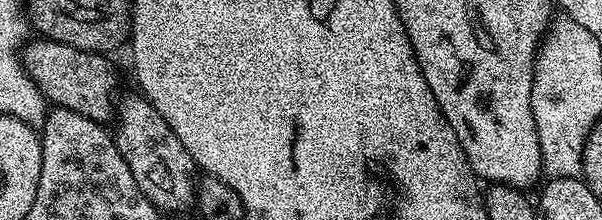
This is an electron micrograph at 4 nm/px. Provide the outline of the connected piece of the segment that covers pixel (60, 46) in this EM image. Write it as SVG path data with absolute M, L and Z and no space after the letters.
M46 39L28 40L21 50L23 70L31 76L33 83L41 90L52 106L77 111L100 123L114 118L117 108L115 93L115 69L108 58L101 53L81 51L65 43Z

